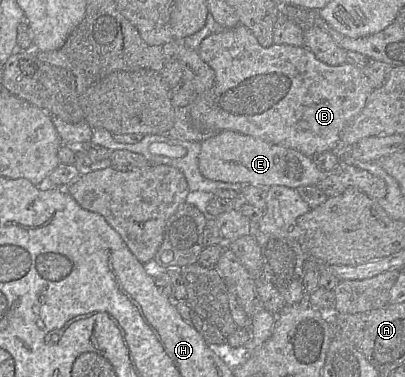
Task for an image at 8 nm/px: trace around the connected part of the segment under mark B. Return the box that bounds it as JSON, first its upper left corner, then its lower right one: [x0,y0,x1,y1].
[186,24,374,158]

